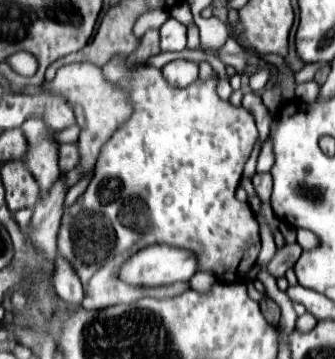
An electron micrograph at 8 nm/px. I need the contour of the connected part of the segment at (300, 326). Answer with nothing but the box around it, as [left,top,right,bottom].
[296,313,318,333]

